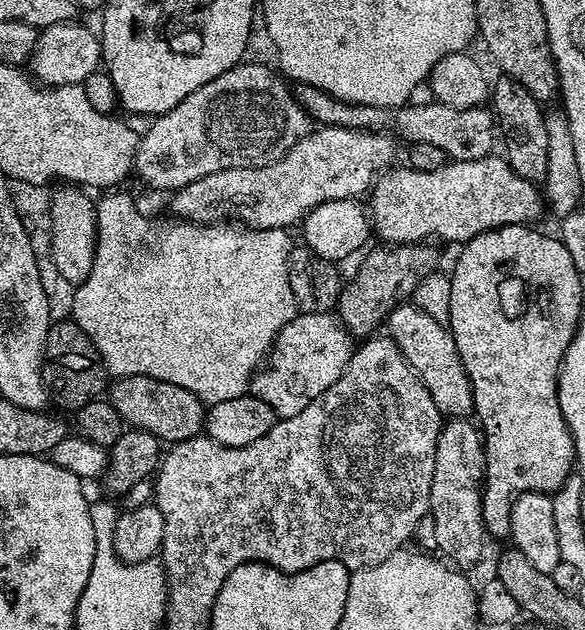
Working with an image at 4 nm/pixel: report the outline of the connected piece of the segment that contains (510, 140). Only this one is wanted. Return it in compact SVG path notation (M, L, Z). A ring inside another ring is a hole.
M506 76L500 79L490 91L489 106L497 119L502 145L503 142L507 145L507 163L522 178L536 184L542 183L549 172L549 132L545 132L547 114L544 103L536 100L533 92L526 90L521 83Z

